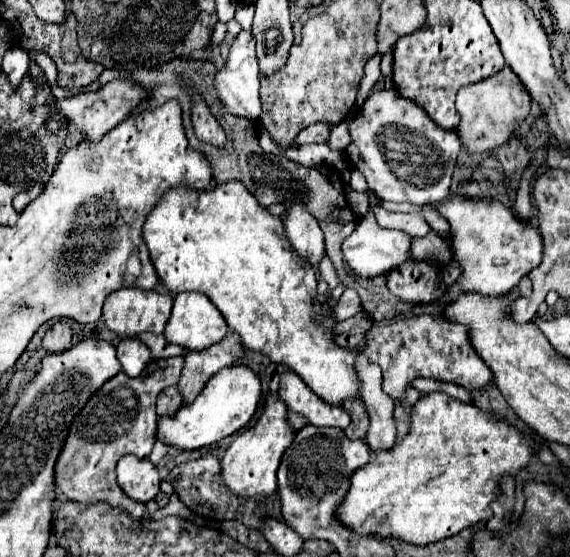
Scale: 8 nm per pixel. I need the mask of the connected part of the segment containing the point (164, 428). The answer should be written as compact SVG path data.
M232 365L228 369L214 373L190 407L178 409L174 417L164 417L158 423L158 437L166 439L168 445L180 449L198 449L216 443L250 423L258 409L260 397L262 397L260 377L248 365Z

